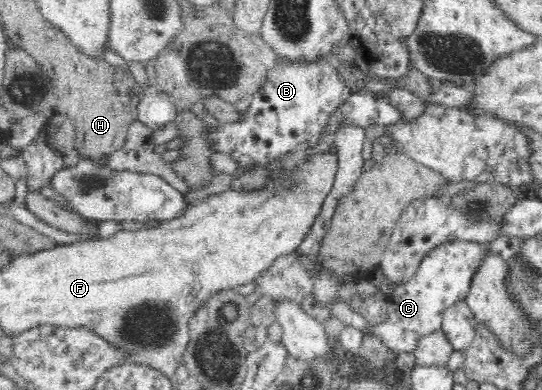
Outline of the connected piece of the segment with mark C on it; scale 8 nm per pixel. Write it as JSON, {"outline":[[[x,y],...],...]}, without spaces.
{"outline":[[[471,241],[446,242],[436,246],[422,258],[418,271],[406,283],[395,285],[392,294],[386,298],[387,312],[382,323],[371,323],[364,313],[354,313],[350,305],[340,297],[338,303],[330,307],[330,313],[346,326],[353,326],[362,333],[374,333],[396,355],[402,352],[412,353],[423,335],[441,329],[443,311],[458,300],[465,299],[471,275],[480,265],[480,258],[486,250],[487,244],[480,245]]]}

